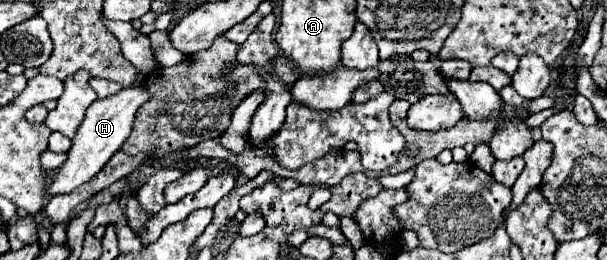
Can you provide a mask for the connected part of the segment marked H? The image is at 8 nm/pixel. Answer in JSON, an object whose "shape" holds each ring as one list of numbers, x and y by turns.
{"shape":[[138,81,136,87,130,89,122,89,120,93,106,97,106,99,96,99,88,111,86,117,82,121,82,125,76,131,76,137,72,139,72,147,68,151,68,159,64,161,64,165,56,171,54,179,48,183,48,193,54,195,62,195,62,193,72,193,76,187,80,187,82,183,94,179,102,167,110,161,110,157,120,149,120,145,128,139,130,131,132,131,132,121,134,121,134,113,136,109,148,99,148,91,144,89,144,85]]}

